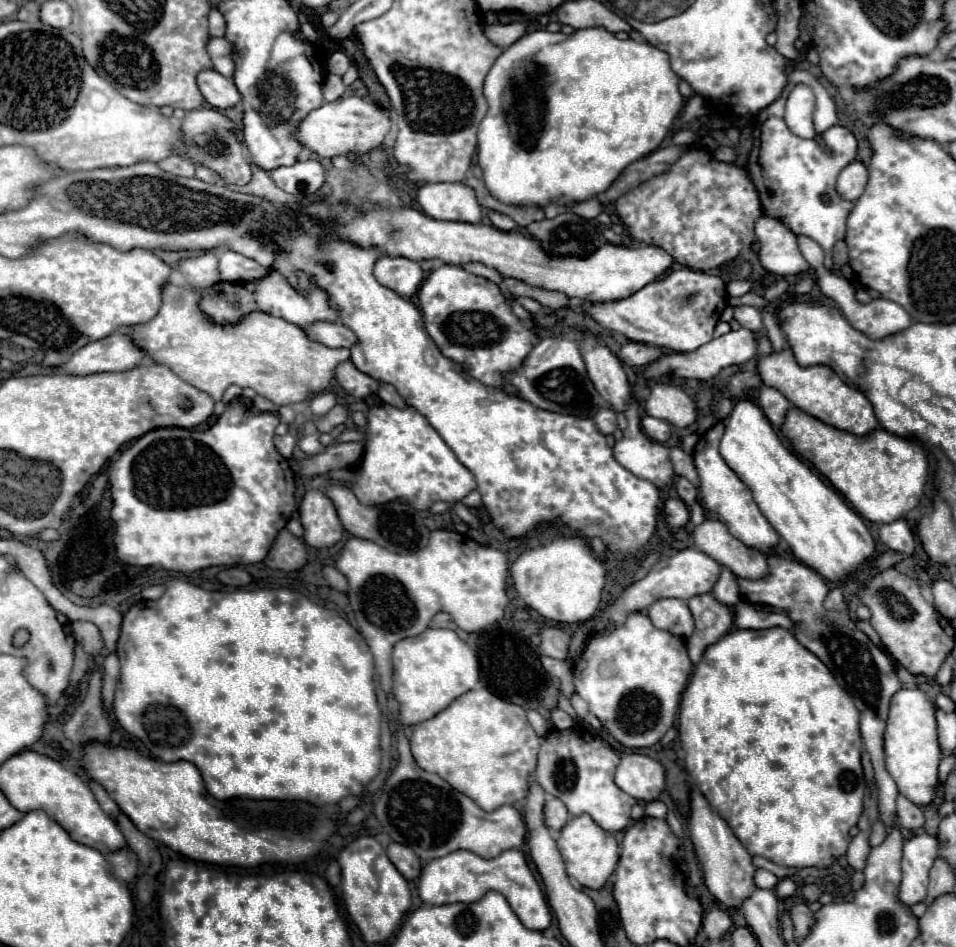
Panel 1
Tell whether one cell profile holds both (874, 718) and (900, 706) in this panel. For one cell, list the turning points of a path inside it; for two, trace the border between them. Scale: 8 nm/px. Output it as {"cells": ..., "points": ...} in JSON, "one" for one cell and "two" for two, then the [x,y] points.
{"cells":"two","points":[[900,794],[895,780],[891,778],[886,769],[884,733],[891,698],[893,694],[896,694],[900,689],[904,689],[906,685]]}

